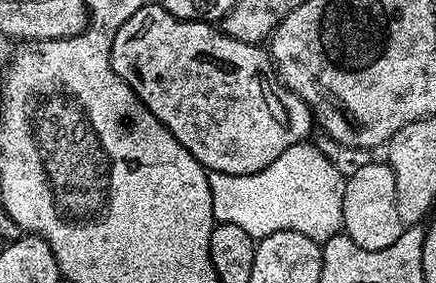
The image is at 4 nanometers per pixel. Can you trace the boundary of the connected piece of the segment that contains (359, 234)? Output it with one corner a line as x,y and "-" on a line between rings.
386,162
380,164
364,164
353,176
349,175
344,182
342,194
343,235
349,236
362,250
386,250
386,246
394,246
398,238
406,230
402,217
398,215
398,194
394,190
394,170

